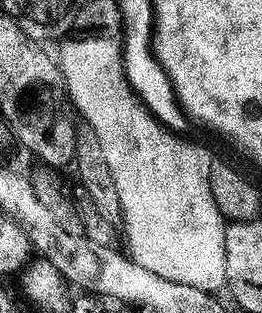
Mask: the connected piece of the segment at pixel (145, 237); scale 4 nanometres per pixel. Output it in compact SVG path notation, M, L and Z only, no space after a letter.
M75 36L72 42L64 41L57 53L57 65L63 73L67 97L78 117L93 128L113 172L117 184L121 222L127 225L127 246L130 257L143 268L177 284L189 284L210 292L224 289L225 246L221 227L224 217L217 204L211 201L209 180L203 178L203 156L197 148L189 148L182 137L156 121L154 115L139 101L123 71L123 48L114 38Z

